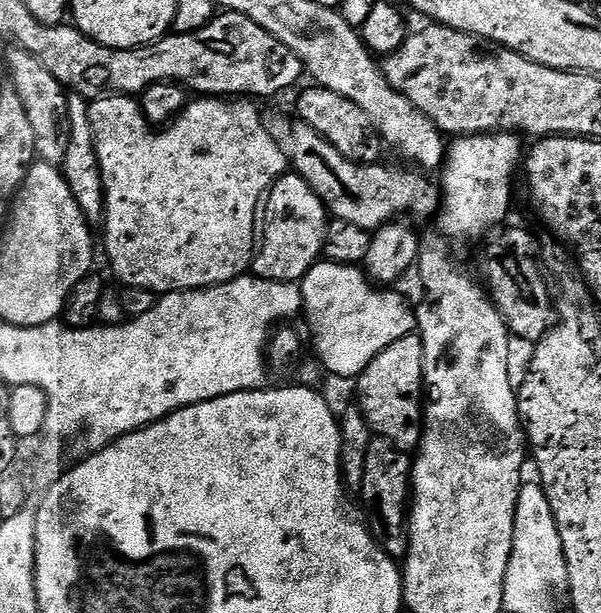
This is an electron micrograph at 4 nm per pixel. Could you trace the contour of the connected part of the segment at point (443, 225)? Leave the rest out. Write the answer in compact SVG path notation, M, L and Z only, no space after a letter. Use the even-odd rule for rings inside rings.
M491 132L458 136L449 143L440 170L442 190L440 186L440 209L436 214L438 230L444 237L478 238L505 220L510 210L514 169L519 169L524 158L521 141L514 132Z

